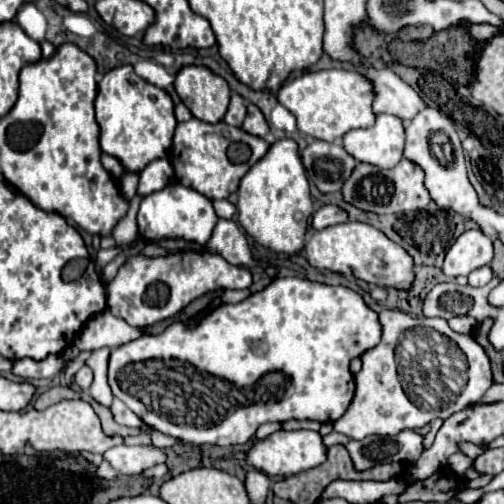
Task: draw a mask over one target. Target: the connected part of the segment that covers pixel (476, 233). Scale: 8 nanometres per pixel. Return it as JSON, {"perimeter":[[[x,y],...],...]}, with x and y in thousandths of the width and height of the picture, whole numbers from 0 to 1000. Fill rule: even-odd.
{"perimeter":[[[931,454],[907,470],[879,518],[879,542],[891,550],[931,546],[938,534],[970,526],[978,514],[974,470],[950,454]]]}

